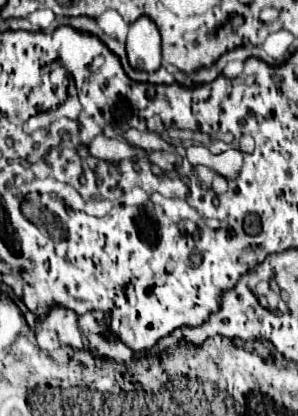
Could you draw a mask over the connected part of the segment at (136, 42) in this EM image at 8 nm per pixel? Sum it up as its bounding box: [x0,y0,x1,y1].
[125,16,161,72]

